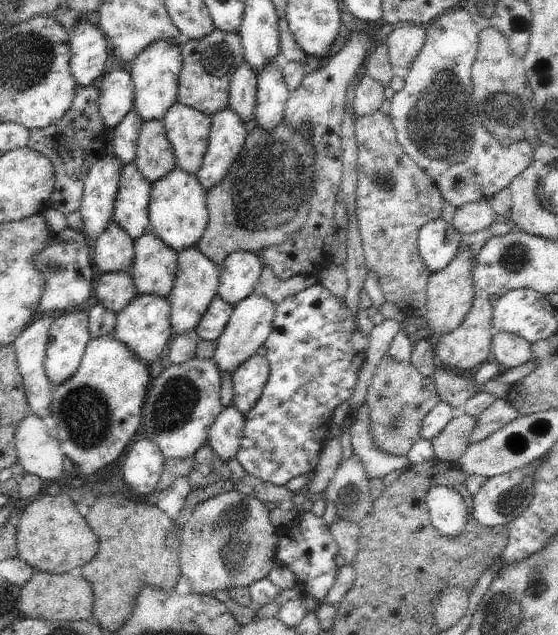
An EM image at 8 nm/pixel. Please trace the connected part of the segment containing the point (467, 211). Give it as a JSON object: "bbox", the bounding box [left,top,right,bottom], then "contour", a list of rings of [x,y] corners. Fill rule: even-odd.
{"bbox":[451,199,496,235],"contour":[[[486,199],[457,208],[451,225],[460,235],[469,235],[489,228],[496,220],[495,211]]]}

